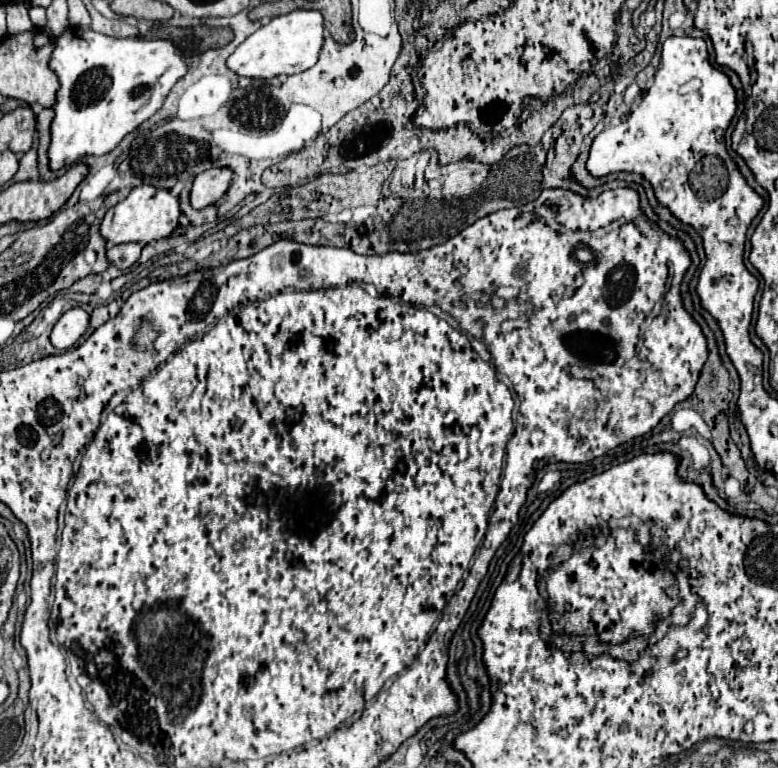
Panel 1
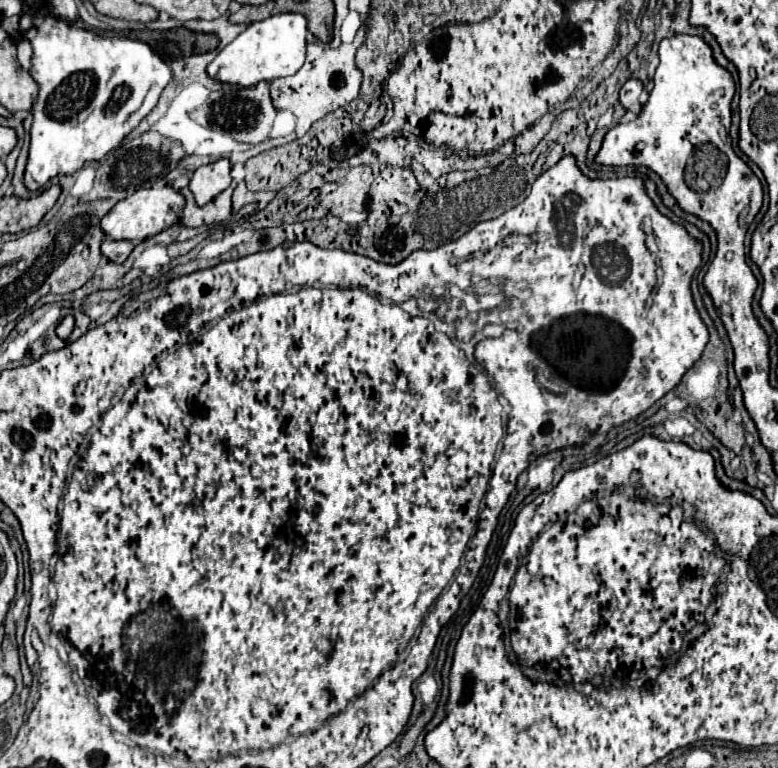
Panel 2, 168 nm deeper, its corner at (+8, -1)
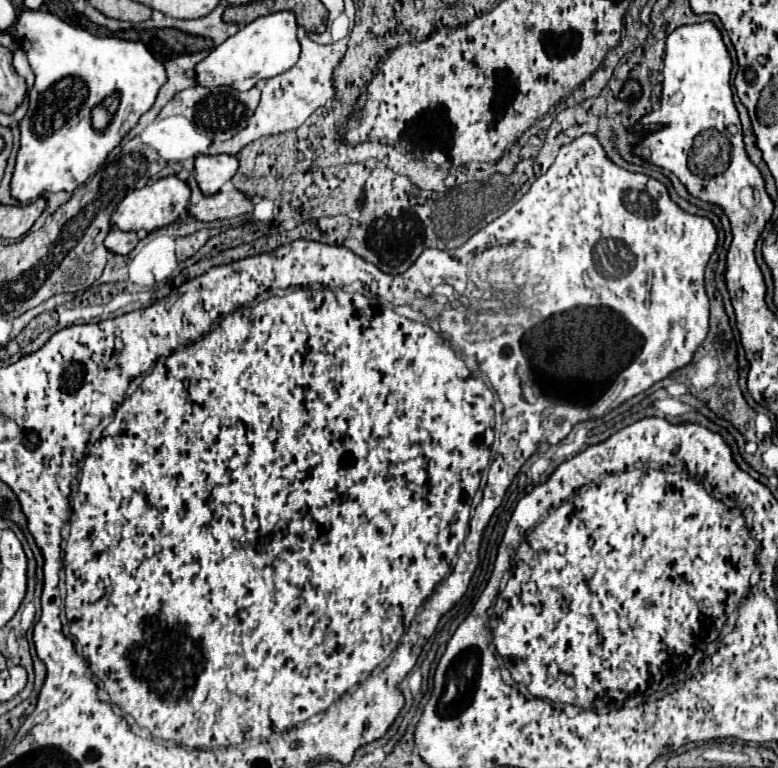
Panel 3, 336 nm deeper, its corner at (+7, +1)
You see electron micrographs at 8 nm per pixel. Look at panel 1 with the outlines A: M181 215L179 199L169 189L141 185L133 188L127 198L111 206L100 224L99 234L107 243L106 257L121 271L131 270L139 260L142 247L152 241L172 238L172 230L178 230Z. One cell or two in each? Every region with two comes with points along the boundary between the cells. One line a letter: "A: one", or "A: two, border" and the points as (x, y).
A: two, border (142, 245), (136, 242), (126, 242), (116, 243), (107, 247)

